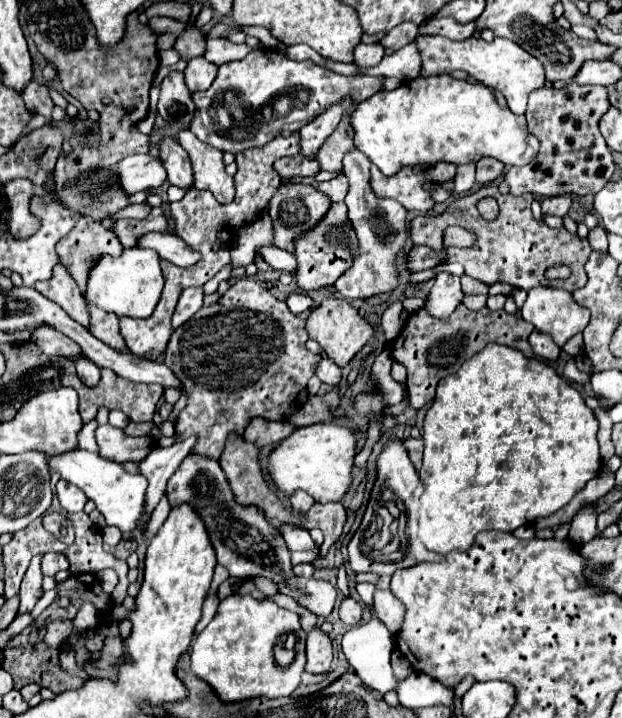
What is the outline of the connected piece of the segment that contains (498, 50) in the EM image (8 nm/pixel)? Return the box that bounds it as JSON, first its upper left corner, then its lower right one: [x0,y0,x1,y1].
[415,34,545,114]

